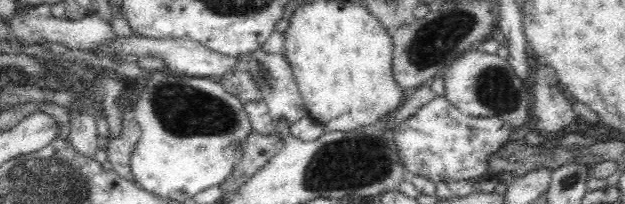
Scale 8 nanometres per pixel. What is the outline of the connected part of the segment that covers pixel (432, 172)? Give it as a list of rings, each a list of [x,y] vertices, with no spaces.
[[[436,96],[393,129],[398,157],[407,174],[427,176],[434,184],[448,179],[478,178],[490,174],[486,157],[498,151],[516,130],[498,117],[474,117],[462,113],[446,96]]]

